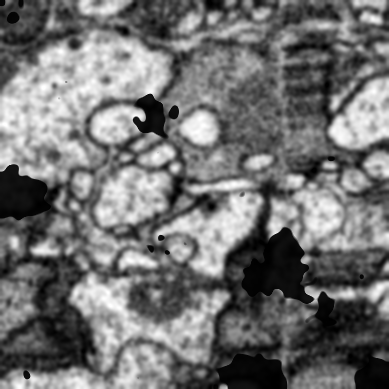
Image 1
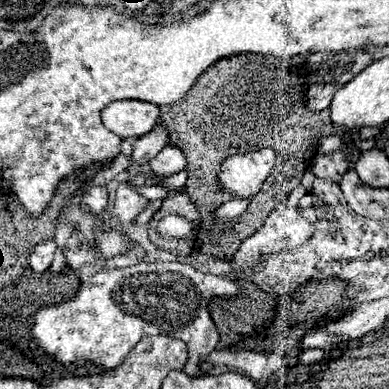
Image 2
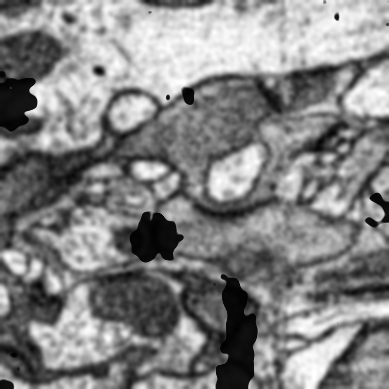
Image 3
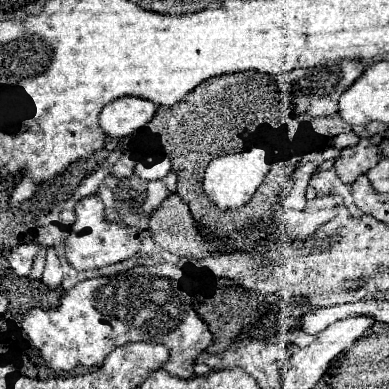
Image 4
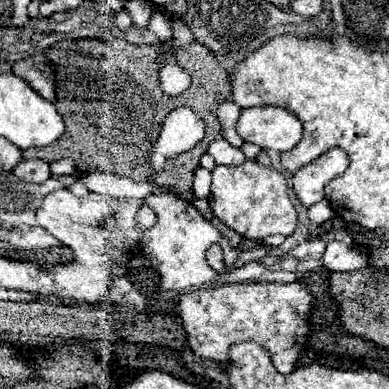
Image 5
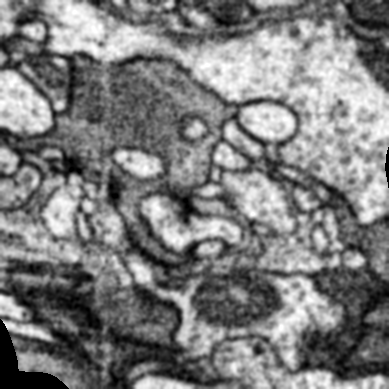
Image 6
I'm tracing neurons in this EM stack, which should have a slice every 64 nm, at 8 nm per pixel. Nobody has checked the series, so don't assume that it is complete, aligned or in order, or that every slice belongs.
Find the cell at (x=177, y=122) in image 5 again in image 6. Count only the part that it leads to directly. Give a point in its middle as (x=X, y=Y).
(x=193, y=129)

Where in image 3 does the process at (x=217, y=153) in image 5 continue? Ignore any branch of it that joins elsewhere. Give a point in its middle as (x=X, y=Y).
(x=145, y=171)

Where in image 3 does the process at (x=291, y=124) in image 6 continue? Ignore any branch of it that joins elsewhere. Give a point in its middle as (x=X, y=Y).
(x=128, y=111)

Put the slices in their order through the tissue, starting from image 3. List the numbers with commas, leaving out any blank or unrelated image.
3, 4, 2, 6, 1, 5

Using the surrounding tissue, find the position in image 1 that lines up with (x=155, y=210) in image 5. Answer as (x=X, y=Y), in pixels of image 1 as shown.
(x=244, y=201)

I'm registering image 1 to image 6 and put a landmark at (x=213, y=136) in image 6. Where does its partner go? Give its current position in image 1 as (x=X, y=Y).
(x=174, y=137)

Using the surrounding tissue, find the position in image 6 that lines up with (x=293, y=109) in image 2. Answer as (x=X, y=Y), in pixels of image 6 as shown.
(x=92, y=114)

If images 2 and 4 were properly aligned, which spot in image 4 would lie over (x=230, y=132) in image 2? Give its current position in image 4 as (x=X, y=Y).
(x=225, y=132)

